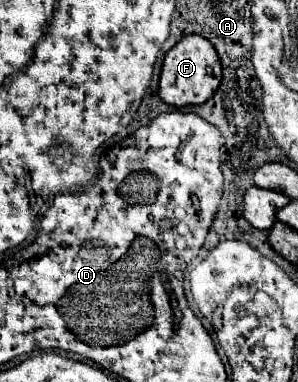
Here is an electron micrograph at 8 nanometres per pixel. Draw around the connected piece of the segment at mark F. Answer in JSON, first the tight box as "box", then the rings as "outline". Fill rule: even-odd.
{"box":[159,35,221,107],"outline":[[[187,35],[165,55],[161,83],[159,83],[159,95],[165,103],[175,105],[175,107],[199,105],[213,97],[219,83],[221,83],[221,61],[217,57],[215,47],[201,35]],[[207,67],[213,69],[211,75],[207,73]]]}

